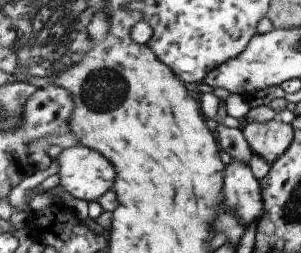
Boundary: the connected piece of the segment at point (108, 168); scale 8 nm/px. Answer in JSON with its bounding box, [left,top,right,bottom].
[59,145,118,201]

